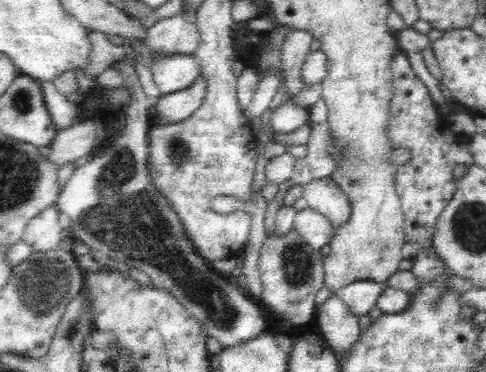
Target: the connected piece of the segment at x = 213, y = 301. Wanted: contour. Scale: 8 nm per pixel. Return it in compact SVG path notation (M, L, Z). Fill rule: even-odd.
M117 60L113 63L121 75L122 83L128 89L131 103L124 114L125 127L116 141L108 145L98 156L77 167L68 179L68 183L60 190L55 204L59 208L59 213L64 213L71 221L71 238L82 241L88 247L100 251L113 260L123 261L124 265L146 272L153 285L168 290L176 297L178 302L200 323L204 335L218 340L223 349L232 348L259 337L266 332L264 327L266 321L262 317L260 307L250 301L250 295L248 296L242 288L230 287L230 283L226 283L218 273L210 269L212 264L196 253L192 243L184 235L184 228L178 215L170 209L168 201L156 191L147 168L148 130L151 125L142 84L135 67L127 60Z

